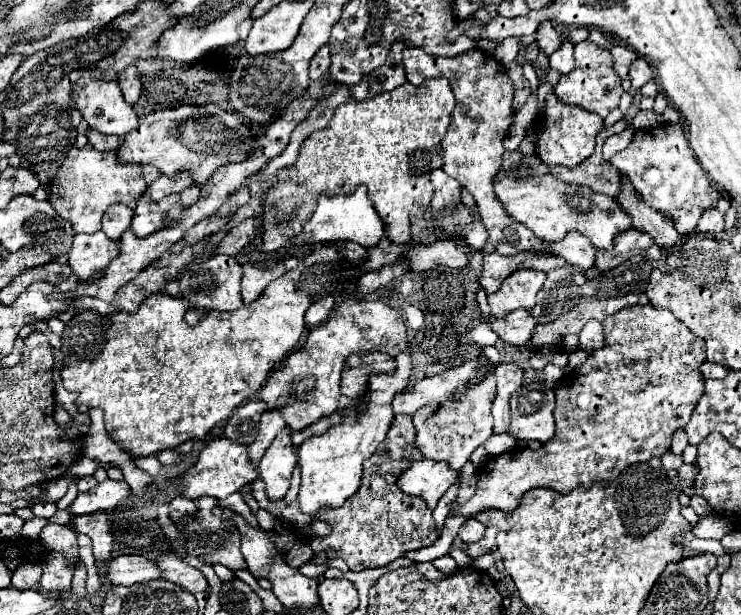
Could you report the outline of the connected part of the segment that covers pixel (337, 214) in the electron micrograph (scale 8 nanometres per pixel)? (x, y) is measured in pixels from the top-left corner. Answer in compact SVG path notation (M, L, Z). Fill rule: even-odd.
M360 185L350 195L334 195L334 197L322 195L318 199L318 207L316 207L312 219L304 225L304 231L300 235L296 235L294 241L298 245L316 245L316 243L326 243L326 241L350 239L362 247L372 247L380 241L382 235L384 235L384 223L368 199L366 187Z

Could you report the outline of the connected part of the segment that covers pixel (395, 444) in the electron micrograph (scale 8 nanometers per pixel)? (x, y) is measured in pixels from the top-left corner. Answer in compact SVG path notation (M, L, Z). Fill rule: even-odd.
M396 415L386 439L378 445L378 451L370 459L366 459L362 483L360 483L358 491L340 509L338 507L324 509L324 511L318 511L318 515L310 517L310 515L304 515L302 511L296 511L294 507L284 505L284 501L272 503L266 497L262 479L254 481L252 497L258 501L258 505L262 509L272 513L274 517L286 519L296 529L304 529L306 523L310 523L312 519L320 519L320 521L330 523L332 525L330 535L310 541L314 553L328 549L330 551L328 557L344 559L352 571L362 571L362 569L370 569L370 567L384 567L390 561L402 557L406 551L428 547L438 539L432 511L430 511L430 507L426 507L426 501L412 497L412 495L404 495L396 487L396 477L400 475L400 471L406 469L410 461L422 459L422 453L414 447L414 435L416 435L416 431L412 425L412 417L410 415Z

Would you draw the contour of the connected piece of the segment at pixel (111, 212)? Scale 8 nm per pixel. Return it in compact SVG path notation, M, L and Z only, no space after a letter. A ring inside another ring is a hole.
M118 203L118 205L112 205L112 207L106 211L106 215L102 217L102 231L104 231L110 239L118 241L120 235L130 227L132 215L134 215L134 211L132 211L128 205L120 205L120 203Z

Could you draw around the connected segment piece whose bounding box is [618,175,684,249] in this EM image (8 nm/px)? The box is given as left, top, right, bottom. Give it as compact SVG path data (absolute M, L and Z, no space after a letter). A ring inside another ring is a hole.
M622 175L622 193L618 193L618 203L632 217L632 227L652 235L652 239L660 247L668 249L680 239L684 239L684 235L676 231L674 221L668 215L662 215L662 211L654 211L654 207L650 207L642 197L638 197L638 191L630 187L626 175Z

